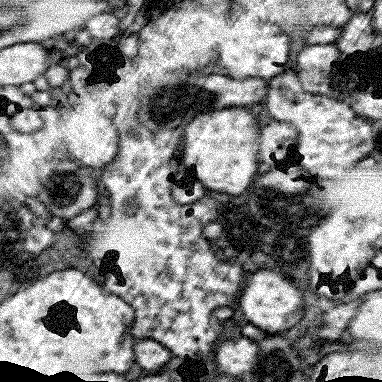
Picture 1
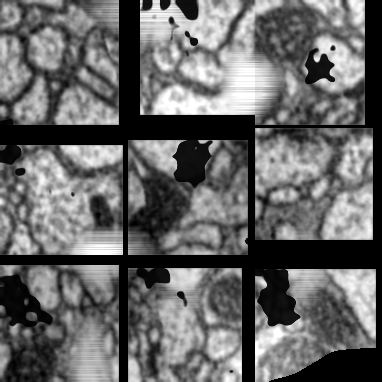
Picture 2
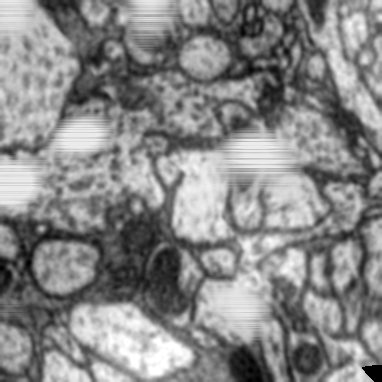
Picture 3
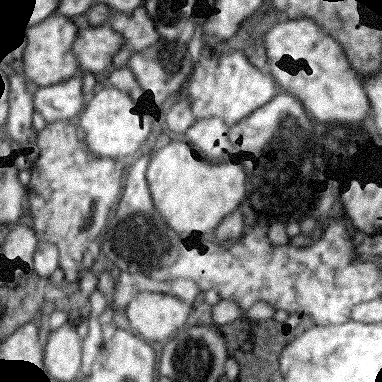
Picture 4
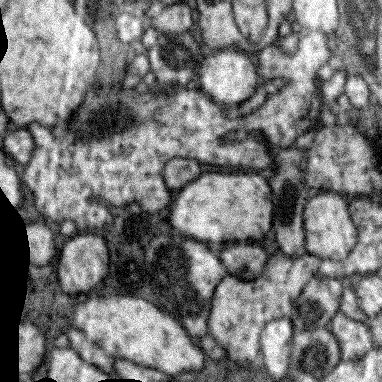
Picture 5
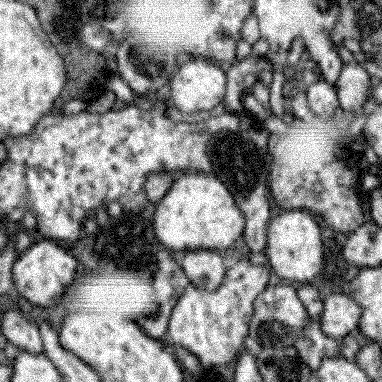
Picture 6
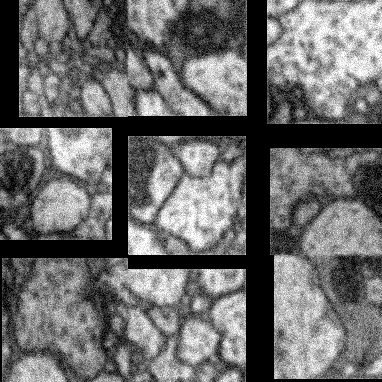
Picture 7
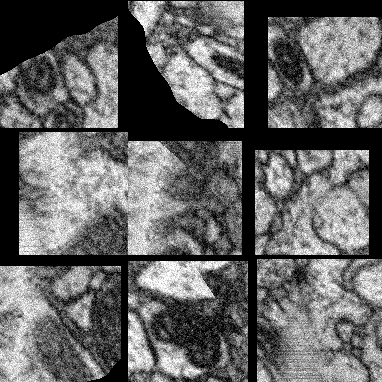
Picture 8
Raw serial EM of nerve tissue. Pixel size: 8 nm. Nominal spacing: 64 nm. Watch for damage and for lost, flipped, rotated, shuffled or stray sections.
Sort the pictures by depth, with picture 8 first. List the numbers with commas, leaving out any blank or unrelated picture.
8, 5, 3, 1, 6, 7, 4, 2

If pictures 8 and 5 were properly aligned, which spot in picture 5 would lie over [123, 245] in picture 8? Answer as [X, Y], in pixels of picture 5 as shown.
[71, 125]

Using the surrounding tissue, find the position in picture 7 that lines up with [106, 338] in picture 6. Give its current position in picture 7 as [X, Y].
[223, 79]

